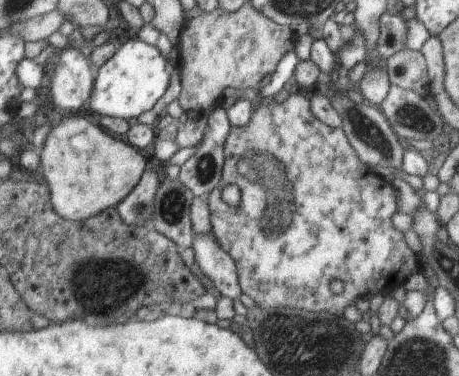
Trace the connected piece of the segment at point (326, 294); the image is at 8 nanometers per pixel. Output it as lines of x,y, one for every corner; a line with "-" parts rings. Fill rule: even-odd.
295,92
283,103
277,103
272,99
266,100
253,111
246,126
233,126
230,136
225,141
225,162
221,181
207,201
212,233
217,243
234,259
242,293
253,299
260,309
291,307
317,313
329,311
333,315
343,316
345,308
353,303
357,304
356,300
359,297
368,297
379,290
391,291
401,285
407,287
412,281
420,278
422,269
420,255
408,247
404,237
405,232
396,227
395,216
398,214
399,207
397,207
397,193
393,185
381,179
371,169
371,164
364,163
359,158
342,128
329,127
313,115
309,96
303,97
-
337,279
344,285
343,291
339,294
333,293
330,288
331,282

